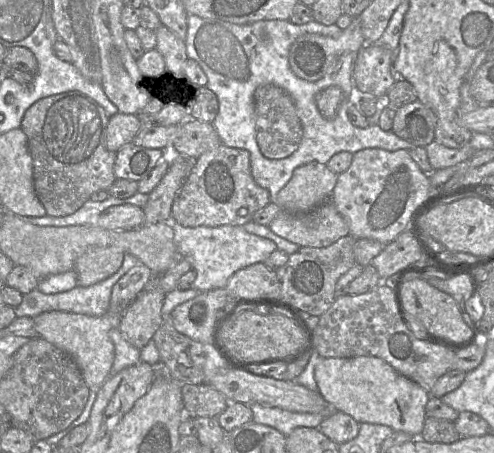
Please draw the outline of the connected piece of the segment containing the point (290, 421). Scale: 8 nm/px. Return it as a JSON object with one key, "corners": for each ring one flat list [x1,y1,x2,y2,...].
{"corners":[[260,404,248,405,253,413,253,422,275,428,286,437,296,428,318,428,321,422,335,410,331,406,321,413,297,413]]}

